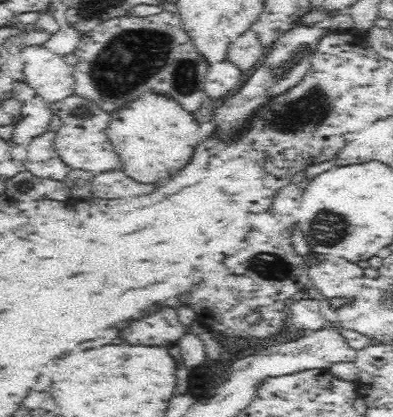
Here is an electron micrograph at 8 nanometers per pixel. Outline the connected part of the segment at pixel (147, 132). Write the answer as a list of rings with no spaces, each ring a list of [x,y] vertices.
[[[158,91],[144,92],[140,98],[110,112],[105,135],[119,157],[120,168],[140,182],[162,182],[162,178],[168,178],[176,170],[180,170],[192,156],[194,146],[198,147],[206,137],[205,128],[194,119],[192,112],[184,109],[176,102],[176,98],[158,94]]]

